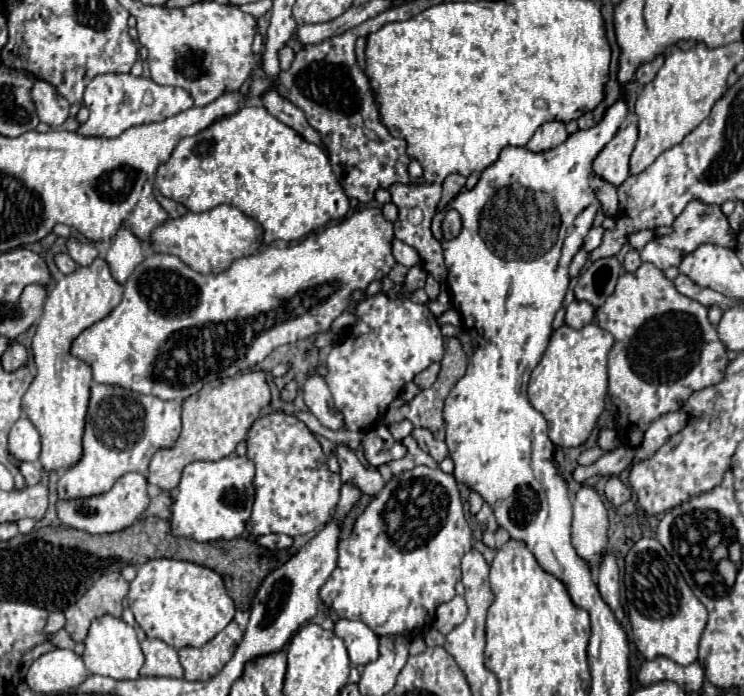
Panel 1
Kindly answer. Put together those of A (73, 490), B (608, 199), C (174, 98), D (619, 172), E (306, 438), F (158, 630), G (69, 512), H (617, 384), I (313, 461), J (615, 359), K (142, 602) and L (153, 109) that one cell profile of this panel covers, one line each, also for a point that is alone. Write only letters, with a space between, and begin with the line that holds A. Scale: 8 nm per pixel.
A
B
C L
D
E I
F K
G
H J

